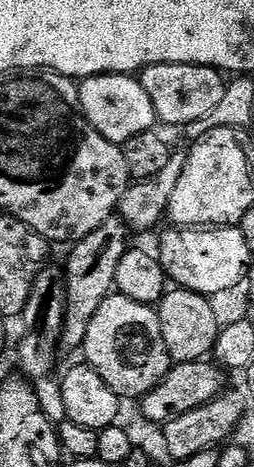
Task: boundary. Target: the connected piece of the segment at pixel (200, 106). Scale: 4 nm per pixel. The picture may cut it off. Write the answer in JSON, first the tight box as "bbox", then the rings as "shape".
{"bbox":[138,63,228,129],"shape":[[[162,63],[143,68],[138,81],[149,95],[153,103],[156,120],[160,124],[168,123],[171,127],[186,129],[193,121],[201,121],[201,117],[209,117],[221,97],[225,97],[228,80],[224,72],[215,67],[202,67],[188,63]]]}

